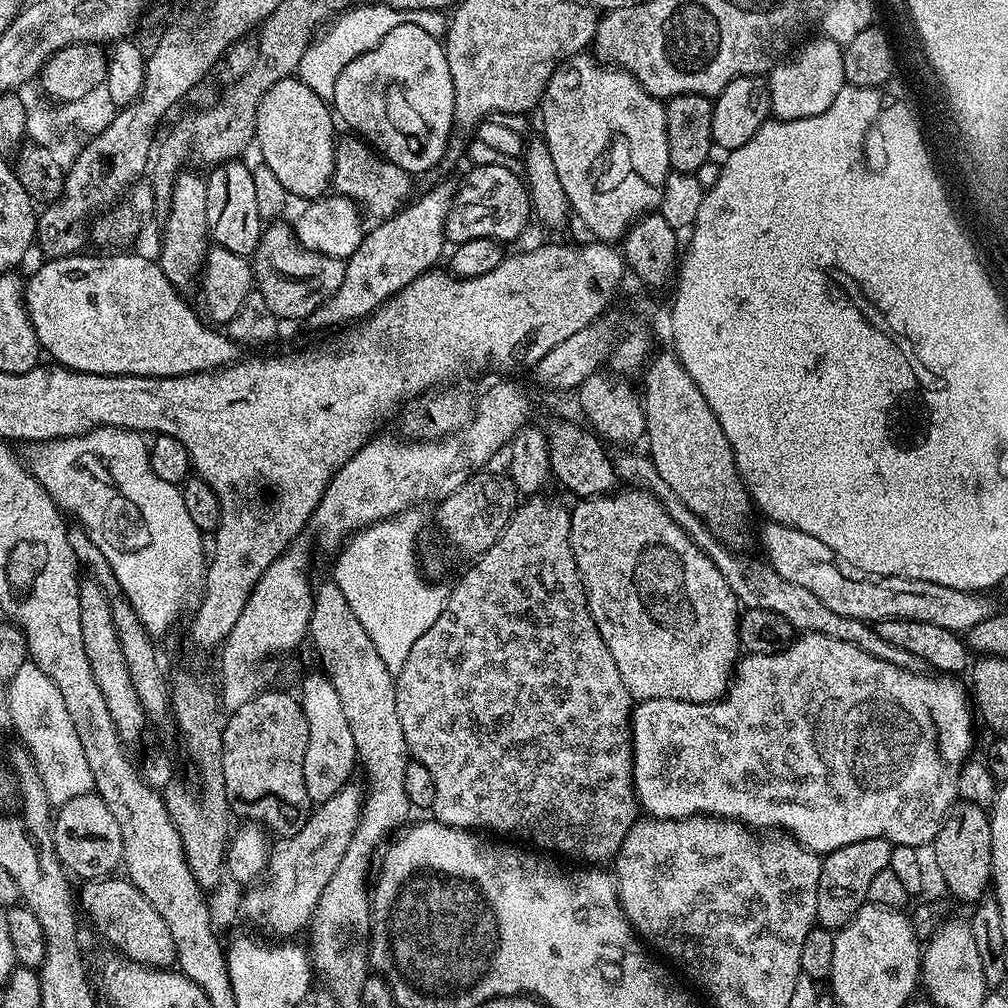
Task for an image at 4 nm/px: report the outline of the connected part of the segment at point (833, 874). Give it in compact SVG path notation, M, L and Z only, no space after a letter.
M866 838L862 842L850 842L850 846L842 846L838 850L827 853L820 861L820 877L818 878L818 910L816 919L819 927L829 930L839 930L854 918L854 914L868 899L868 887L874 874L882 874L882 870L890 862L893 845L882 838Z

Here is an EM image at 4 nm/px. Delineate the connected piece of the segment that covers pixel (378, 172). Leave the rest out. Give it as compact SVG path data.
M355 134L344 135L341 135L336 141L331 187L339 195L355 202L365 217L373 216L373 221L376 222L389 220L395 212L399 212L405 204L409 203L410 197L413 195L413 177L406 170L402 170L402 166L398 166L380 155L361 137Z

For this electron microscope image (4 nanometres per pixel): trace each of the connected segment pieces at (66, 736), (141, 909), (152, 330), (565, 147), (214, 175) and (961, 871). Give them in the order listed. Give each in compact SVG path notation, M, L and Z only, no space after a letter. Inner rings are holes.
M31 662L24 664L7 685L12 728L34 758L42 786L46 786L48 801L59 806L70 802L70 798L78 798L79 793L93 791L90 766L86 766L82 742L78 742L78 734L74 734L74 722L70 722L70 714L66 711L66 702L62 702L62 694L58 694L58 686L54 686L47 674Z
M116 879L83 881L79 885L81 888L78 888L79 911L88 915L97 934L109 940L120 951L117 953L148 968L171 969L176 964L176 947L174 938L170 938L166 922L162 922L162 914L158 914L158 910L154 910L154 906L146 902L144 895L129 880Z
M116 250L113 256L77 254L48 258L32 277L27 277L24 305L41 349L47 355L49 352L59 367L99 376L188 376L191 372L211 372L237 363L237 344L223 331L196 317L195 310L180 297L183 295L168 281L159 263L153 257L151 260L128 251L132 250Z
M581 54L572 56L563 63L559 63L553 70L544 96L538 105L538 113L544 119L544 133L542 139L548 144L550 156L554 160L554 167L558 179L565 191L569 209L576 214L577 218L595 235L597 241L603 243L615 243L623 239L629 225L634 223L640 216L646 216L649 212L657 211L662 202L662 190L670 171L670 154L668 153L668 131L666 130L666 114L661 97L651 96L639 82L637 82L625 68L617 68L608 62L601 62L595 55Z
M239 159L217 164L207 173L206 222L213 245L230 250L245 258L257 255L262 235L262 221L254 195L254 178L249 165L240 164Z
M960 800L944 816L930 851L936 855L936 868L944 884L960 900L978 902L992 883L992 847L988 812L971 800Z

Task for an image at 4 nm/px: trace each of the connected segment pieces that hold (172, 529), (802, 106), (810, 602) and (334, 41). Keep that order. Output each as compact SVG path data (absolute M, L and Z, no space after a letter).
M95 428L94 431L83 432L80 436L67 436L61 440L43 441L39 446L33 447L36 449L29 456L26 456L26 463L32 475L48 491L50 498L56 503L56 507L65 513L73 512L80 519L77 520L79 527L85 528L95 538L97 546L102 550L102 554L108 556L110 566L114 570L114 578L118 578L120 583L123 599L130 602L130 606L144 624L145 630L153 634L159 634L159 632L164 632L167 628L175 626L176 619L187 610L188 604L195 605L197 603L198 597L206 584L206 552L204 556L205 537L202 535L200 528L194 526L194 521L186 511L183 491L177 485L165 482L162 478L158 478L158 474L154 474L148 457L149 447L149 441L141 433L131 432L125 428Z
M818 36L786 59L775 63L767 82L771 95L769 107L775 119L797 120L822 114L847 83L843 47L828 37Z
M616 450L611 453L612 465L616 471L617 477L625 483L634 485L637 488L644 489L645 492L652 493L659 500L660 504L686 530L690 539L708 555L710 562L718 566L718 571L722 573L722 578L726 578L726 586L734 590L737 601L744 608L757 608L758 610L770 610L774 614L782 614L786 622L792 624L797 633L803 634L813 632L814 634L826 634L826 638L838 638L842 642L850 642L850 646L858 646L860 650L866 650L868 654L874 654L875 657L882 658L884 662L890 662L896 666L910 669L911 672L923 672L926 665L918 654L910 654L910 650L901 650L898 646L893 646L891 642L886 642L882 634L876 632L875 627L867 620L858 618L846 618L846 614L837 614L835 610L830 610L830 606L825 606L815 594L810 594L810 590L797 586L795 582L789 582L769 566L767 560L752 556L744 556L743 551L733 550L727 544L723 544L712 531L697 518L693 512L666 486L666 481L662 479L662 474L654 466L654 462L646 454L640 456L636 450Z
M382 2L357 3L356 7L340 13L308 45L308 49L302 54L298 78L306 86L310 86L310 90L314 90L314 94L318 94L318 98L322 98L326 102L331 101L334 94L334 82L338 82L338 74L342 74L342 70L346 70L346 66L350 66L350 62L354 62L354 58L358 58L362 54L366 54L366 50L378 46L378 42L382 42L382 38L386 38L386 34L390 34L390 30L395 24L417 24L422 26L422 30L432 32L434 28L432 23L435 20L438 20L438 16L434 12L406 13L394 10Z

